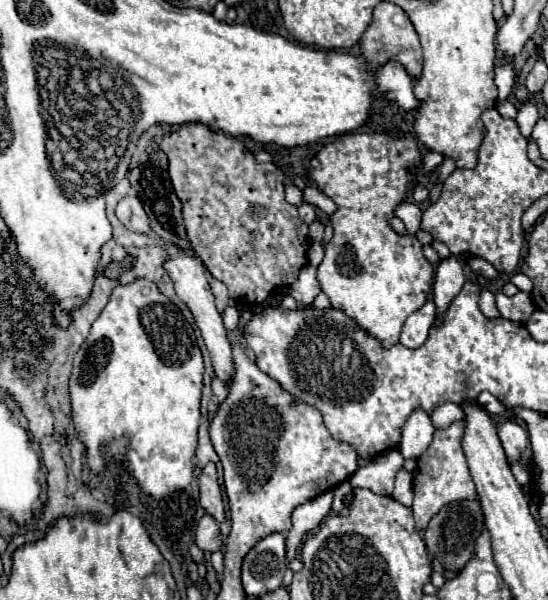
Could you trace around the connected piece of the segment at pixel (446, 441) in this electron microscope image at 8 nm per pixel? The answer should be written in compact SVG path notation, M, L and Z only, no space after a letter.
M453 422L447 430L435 430L433 442L427 448L427 452L417 458L417 472L413 474L413 514L415 514L415 524L419 530L425 530L429 520L439 512L443 504L449 504L451 500L473 500L475 494L475 484L471 480L471 474L467 470L467 460L463 454L461 438L463 438L465 424L463 422Z

